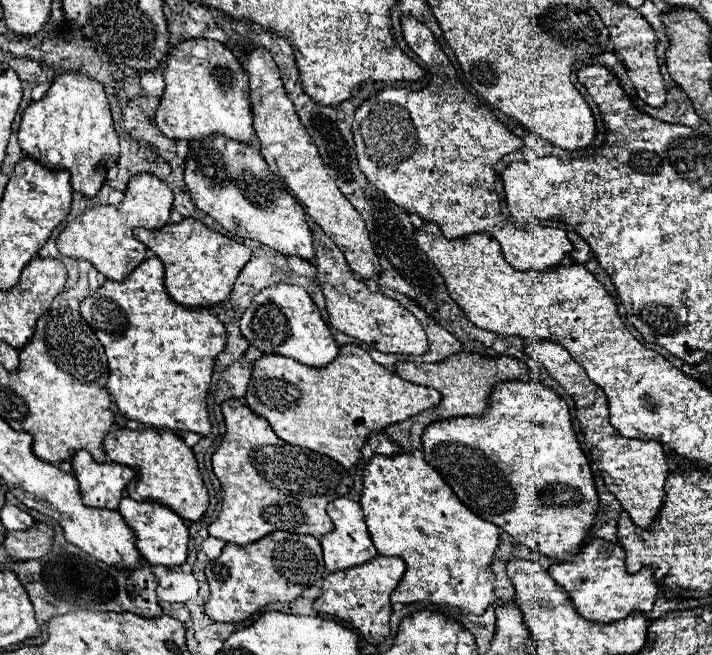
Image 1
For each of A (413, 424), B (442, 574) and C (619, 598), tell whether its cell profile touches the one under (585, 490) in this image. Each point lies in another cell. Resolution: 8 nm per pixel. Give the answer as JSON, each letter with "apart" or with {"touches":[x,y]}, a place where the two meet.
{"A":{"touches":[472,416]},"B":{"touches":[456,494]},"C":{"touches":[576,554]}}

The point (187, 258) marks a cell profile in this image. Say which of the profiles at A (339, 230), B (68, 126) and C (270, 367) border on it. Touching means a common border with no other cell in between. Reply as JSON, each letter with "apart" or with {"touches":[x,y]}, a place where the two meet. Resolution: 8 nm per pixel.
{"A":"apart","B":"apart","C":"apart"}

